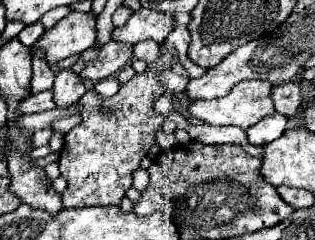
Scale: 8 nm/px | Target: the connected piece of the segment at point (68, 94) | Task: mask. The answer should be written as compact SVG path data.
M62 69L56 75L52 91L54 91L56 105L58 107L68 107L68 105L76 103L86 93L86 87L84 87L78 73L74 73L72 69Z

